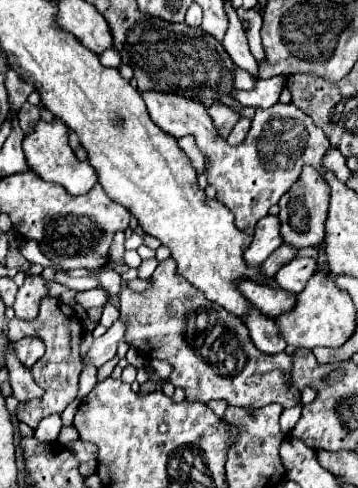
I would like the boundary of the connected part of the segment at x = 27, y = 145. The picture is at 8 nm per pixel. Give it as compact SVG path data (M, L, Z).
M39 120L31 132L23 138L23 152L29 170L33 170L39 178L45 182L55 182L61 184L69 194L85 194L89 188L95 186L95 170L89 166L89 162L79 162L73 156L73 150L69 146L69 128L63 120L53 120L53 122L43 122Z

